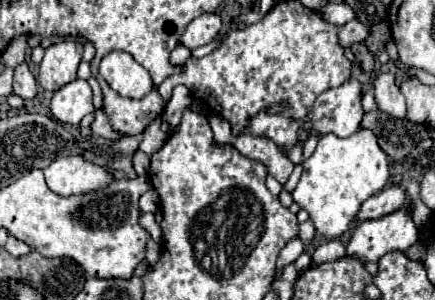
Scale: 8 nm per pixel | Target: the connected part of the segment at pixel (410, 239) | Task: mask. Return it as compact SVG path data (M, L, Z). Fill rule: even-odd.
M395 211L381 219L369 219L357 225L349 243L347 257L357 257L371 275L377 275L381 255L389 251L407 251L419 241L419 231L405 211Z

